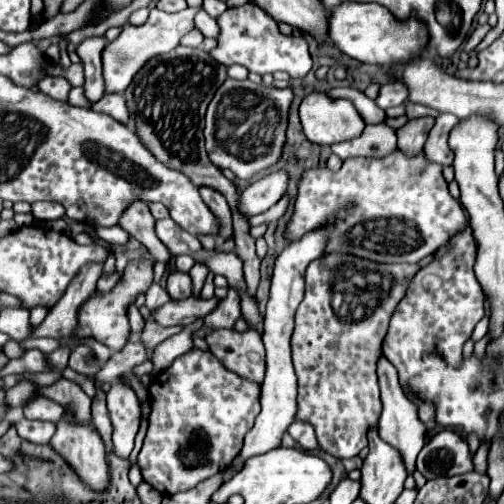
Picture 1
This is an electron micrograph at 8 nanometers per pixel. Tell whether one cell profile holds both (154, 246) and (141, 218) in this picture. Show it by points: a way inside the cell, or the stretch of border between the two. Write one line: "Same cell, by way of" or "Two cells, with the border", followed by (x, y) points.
Same cell, by way of (144, 232)

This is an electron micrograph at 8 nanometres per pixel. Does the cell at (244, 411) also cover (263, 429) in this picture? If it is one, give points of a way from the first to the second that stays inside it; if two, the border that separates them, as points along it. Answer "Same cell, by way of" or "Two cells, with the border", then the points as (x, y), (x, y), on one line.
Two cells, with the border (223, 472), (239, 454), (244, 443), (244, 436), (250, 432), (257, 415), (261, 412), (259, 400), (260, 386)

